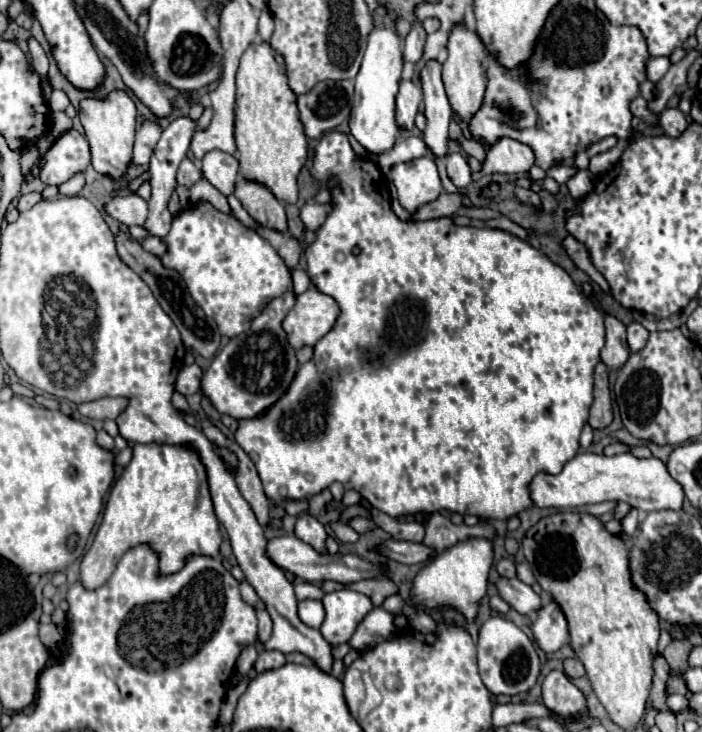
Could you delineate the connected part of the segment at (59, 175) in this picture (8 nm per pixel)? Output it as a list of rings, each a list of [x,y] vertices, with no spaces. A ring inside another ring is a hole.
[[[74,128],[62,134],[52,148],[46,152],[46,166],[40,178],[46,184],[60,186],[78,172],[86,172],[90,166],[90,146],[88,140]]]

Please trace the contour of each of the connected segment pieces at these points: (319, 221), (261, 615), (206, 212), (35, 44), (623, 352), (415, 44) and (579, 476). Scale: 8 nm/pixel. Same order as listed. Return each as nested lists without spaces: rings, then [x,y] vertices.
[[[330,202],[328,204],[304,204],[300,208],[300,220],[304,222],[304,226],[308,230],[316,232],[324,224],[324,220],[326,220],[326,216],[330,212],[332,212],[332,204]]]
[[[256,610],[258,616],[258,640],[266,642],[272,636],[272,618],[266,610]]]
[[[200,202],[174,216],[172,230],[164,238],[168,252],[162,256],[166,268],[174,268],[184,278],[192,298],[214,318],[222,336],[236,338],[248,330],[252,318],[268,306],[272,298],[292,290],[290,268],[272,250],[272,244],[252,228],[246,228],[230,214]]]
[[[30,36],[28,38],[28,46],[30,46],[30,56],[32,56],[32,64],[34,64],[34,68],[36,68],[36,72],[40,74],[40,78],[42,78],[42,92],[44,92],[44,96],[50,96],[50,84],[48,84],[48,80],[46,80],[46,74],[48,74],[48,56],[46,56],[46,52],[42,50],[42,46],[40,46],[40,42],[34,38],[34,36]]]
[[[606,316],[606,344],[602,348],[602,362],[610,370],[614,370],[614,368],[622,368],[628,356],[630,356],[630,348],[626,342],[626,326],[614,316]]]
[[[418,20],[412,22],[412,28],[408,32],[408,36],[404,38],[404,60],[410,62],[418,62],[422,58],[422,50],[424,50],[424,40],[426,40],[426,32],[422,28],[422,24]]]
[[[580,452],[568,460],[560,474],[536,474],[530,482],[532,502],[540,508],[584,508],[588,504],[598,504],[606,500],[622,500],[636,506],[638,510],[680,510],[684,502],[684,490],[668,474],[666,466],[658,458],[640,460],[632,454],[600,456],[590,452]]]

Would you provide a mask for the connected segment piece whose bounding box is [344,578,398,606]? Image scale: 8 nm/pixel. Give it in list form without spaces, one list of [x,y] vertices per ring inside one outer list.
[[[384,578],[384,580],[360,580],[360,582],[352,582],[352,584],[344,584],[344,588],[366,594],[374,602],[374,606],[382,606],[382,602],[388,596],[398,594],[398,586],[388,578]]]

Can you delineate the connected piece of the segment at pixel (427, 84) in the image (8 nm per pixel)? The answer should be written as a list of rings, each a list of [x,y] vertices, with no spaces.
[[[428,60],[420,68],[420,88],[424,96],[424,108],[426,108],[424,114],[428,118],[424,142],[436,156],[444,158],[452,106],[446,98],[446,90],[442,84],[442,64],[438,60]]]

